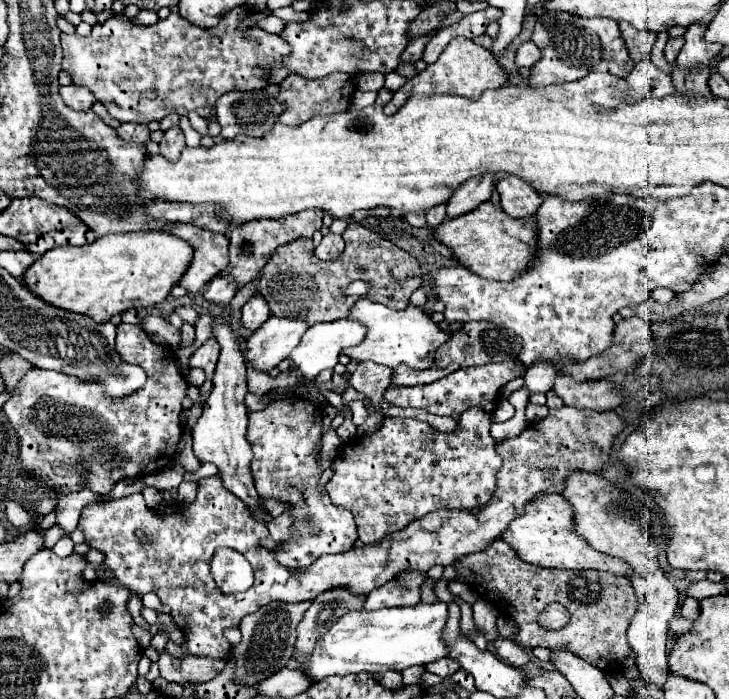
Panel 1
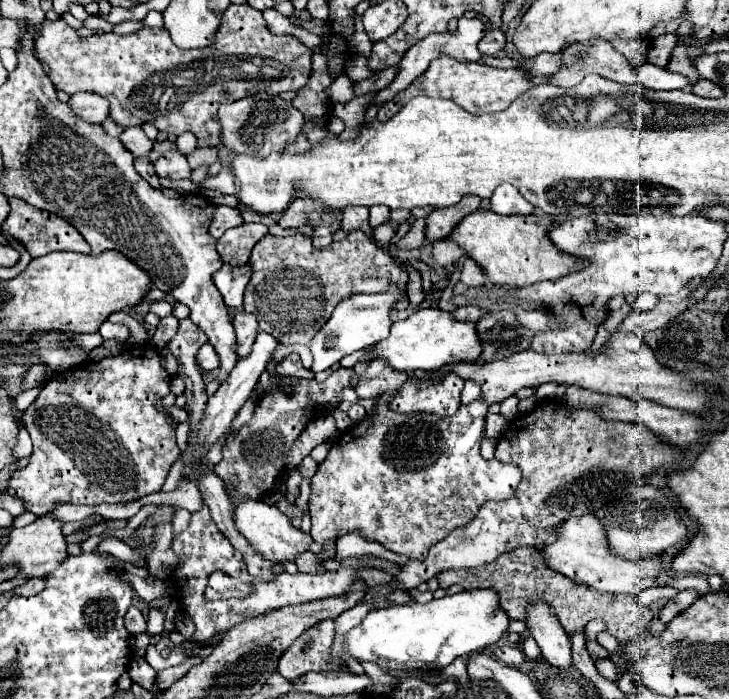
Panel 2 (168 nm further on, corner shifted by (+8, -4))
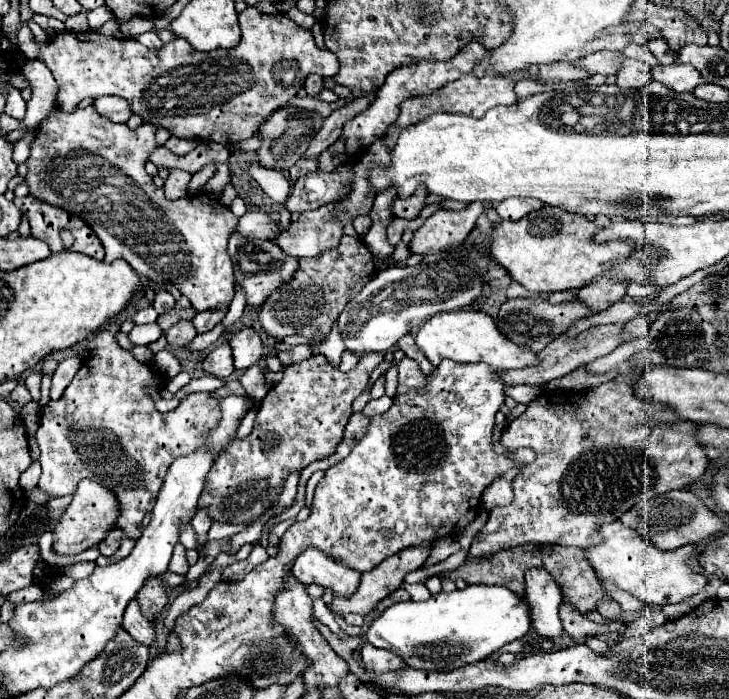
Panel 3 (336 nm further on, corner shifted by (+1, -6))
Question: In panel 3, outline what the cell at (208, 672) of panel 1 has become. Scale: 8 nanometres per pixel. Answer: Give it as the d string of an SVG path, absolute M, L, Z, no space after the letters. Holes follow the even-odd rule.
M133 599L129 605L127 605L127 611L123 615L123 629L133 637L137 639L139 643L147 645L147 647L153 647L155 643L155 629L151 627L151 623L145 619L145 615L141 613L141 607L137 603L137 599Z

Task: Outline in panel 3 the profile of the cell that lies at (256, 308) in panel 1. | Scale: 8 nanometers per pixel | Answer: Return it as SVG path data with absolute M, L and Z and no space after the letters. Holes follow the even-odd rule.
M245 327L241 331L237 331L233 335L233 339L229 341L231 351L233 351L233 361L235 361L235 369L245 371L251 365L255 365L261 355L263 355L263 345L259 335L253 331L253 327Z

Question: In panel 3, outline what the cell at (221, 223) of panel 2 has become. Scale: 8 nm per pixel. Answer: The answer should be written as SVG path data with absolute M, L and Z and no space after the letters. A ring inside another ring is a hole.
M245 213L239 219L239 227L237 233L241 233L243 237L253 237L253 239L271 239L275 241L281 233L285 233L289 227L281 227L279 223L271 221L271 217L267 213Z

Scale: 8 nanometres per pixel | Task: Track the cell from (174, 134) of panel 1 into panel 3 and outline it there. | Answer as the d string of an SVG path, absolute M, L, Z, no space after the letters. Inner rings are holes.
M173 169L173 171L169 173L169 177L165 179L165 183L163 183L163 191L165 191L167 199L175 201L175 199L185 197L185 195L187 195L189 179L191 179L191 175L189 175L187 171L177 171L177 169Z

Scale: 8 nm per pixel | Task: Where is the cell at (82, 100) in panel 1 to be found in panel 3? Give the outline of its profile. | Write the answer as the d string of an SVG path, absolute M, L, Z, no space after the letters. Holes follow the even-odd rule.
M99 97L95 99L93 107L97 109L99 115L111 119L113 123L127 123L129 117L133 115L131 105L123 97Z

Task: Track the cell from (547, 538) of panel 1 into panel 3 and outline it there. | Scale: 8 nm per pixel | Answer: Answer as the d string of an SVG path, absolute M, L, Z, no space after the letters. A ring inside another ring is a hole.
M621 521L603 525L601 535L605 541L589 549L587 561L603 579L613 581L619 589L635 595L647 605L663 607L669 603L681 603L701 593L707 585L707 577L695 571L689 563L691 553L695 553L695 545L685 545L673 551L661 551L649 539L643 539L639 531L625 527Z

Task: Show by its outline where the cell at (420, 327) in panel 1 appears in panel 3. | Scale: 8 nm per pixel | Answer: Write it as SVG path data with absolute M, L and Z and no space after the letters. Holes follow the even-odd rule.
M483 311L439 313L421 325L415 343L427 355L433 367L437 367L443 359L451 359L457 363L487 363L497 373L505 369L523 369L529 365L539 365L539 353L511 343L501 331L497 331L495 321Z

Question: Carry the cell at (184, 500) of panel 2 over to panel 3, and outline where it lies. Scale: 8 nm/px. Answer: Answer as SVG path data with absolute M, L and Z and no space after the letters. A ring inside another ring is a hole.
M199 509L199 511L195 513L195 517L193 517L191 523L193 523L193 529L195 529L195 533L197 533L197 543L199 543L197 549L201 549L201 547L207 543L207 533L209 533L209 529L211 529L211 519L209 519L209 515L207 515L205 509Z

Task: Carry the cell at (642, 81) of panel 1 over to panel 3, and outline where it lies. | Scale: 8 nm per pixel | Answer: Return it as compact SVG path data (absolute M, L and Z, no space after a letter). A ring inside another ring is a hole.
M671 63L667 67L659 65L653 69L653 79L667 85L669 89L677 91L677 93L683 93L683 91L693 91L699 81L701 81L701 75L695 67L691 65L685 65L685 63Z

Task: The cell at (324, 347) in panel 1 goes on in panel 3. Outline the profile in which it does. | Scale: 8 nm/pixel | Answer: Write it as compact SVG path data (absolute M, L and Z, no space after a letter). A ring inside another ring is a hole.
M463 241L461 245L449 247L447 251L423 257L423 261L415 267L397 265L397 267L379 271L379 275L375 275L375 279L371 279L371 283L367 283L367 287L363 287L363 291L355 299L351 299L351 303L347 303L347 307L339 315L339 331L345 339L347 351L357 353L357 355L375 353L375 351L385 353L393 345L397 345L397 341L403 335L413 331L421 321L425 321L437 313L455 311L455 309L461 309L461 307L475 303L483 295L483 287L487 285L485 273L493 265L495 265L495 261L491 259L489 247L479 247L475 243Z

